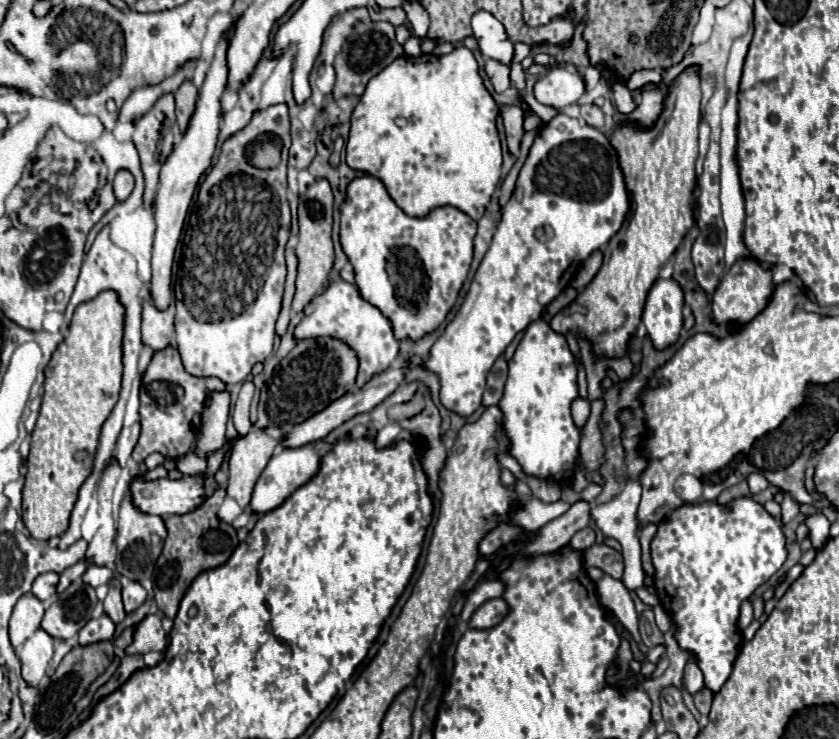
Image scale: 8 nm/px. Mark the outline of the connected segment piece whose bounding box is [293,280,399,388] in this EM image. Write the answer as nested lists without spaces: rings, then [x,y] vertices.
[[[345,280],[331,282],[321,294],[313,298],[315,310],[307,314],[297,326],[295,326],[295,340],[307,340],[307,338],[319,338],[329,336],[345,342],[357,352],[359,358],[359,374],[357,374],[357,386],[365,386],[375,374],[387,370],[399,356],[399,344],[393,336],[391,322],[375,308],[373,304],[365,302],[357,288]]]

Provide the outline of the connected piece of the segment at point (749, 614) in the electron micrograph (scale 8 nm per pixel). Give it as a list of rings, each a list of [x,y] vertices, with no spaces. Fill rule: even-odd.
[[[743,600],[743,604],[741,604],[741,612],[739,612],[739,620],[737,620],[737,626],[741,628],[741,630],[745,630],[749,624],[751,624],[751,620],[754,619],[753,608],[751,608],[751,602],[749,600]]]

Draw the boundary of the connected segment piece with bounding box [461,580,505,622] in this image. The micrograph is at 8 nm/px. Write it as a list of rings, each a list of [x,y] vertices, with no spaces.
[[[481,580],[475,584],[475,588],[467,594],[463,610],[461,610],[461,618],[467,622],[471,618],[471,614],[485,602],[491,598],[501,598],[505,590],[505,584],[499,580]]]

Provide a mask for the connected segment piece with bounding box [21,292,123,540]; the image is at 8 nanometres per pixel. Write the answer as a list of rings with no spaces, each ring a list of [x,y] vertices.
[[[101,292],[95,300],[79,304],[73,314],[69,336],[57,346],[45,368],[45,394],[39,410],[35,430],[31,432],[31,450],[25,460],[27,474],[23,486],[23,510],[21,518],[31,538],[49,540],[61,536],[69,526],[69,516],[77,500],[77,490],[91,472],[91,458],[95,456],[97,440],[103,422],[111,414],[115,400],[119,398],[121,364],[121,338],[123,338],[123,306],[115,292]]]

